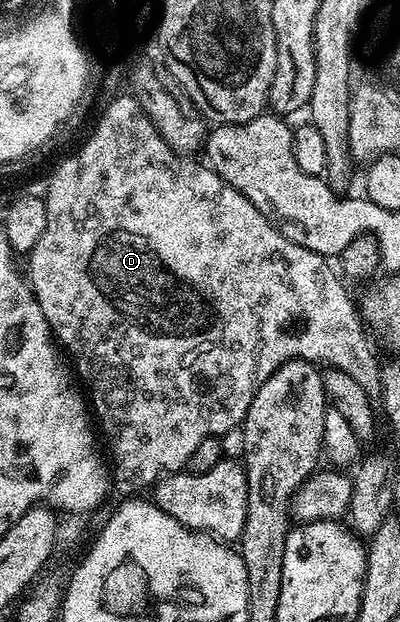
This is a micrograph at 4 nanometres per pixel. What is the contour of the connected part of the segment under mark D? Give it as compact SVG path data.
M118 95L100 114L100 122L93 127L88 142L76 149L79 157L72 159L65 156L64 162L53 171L52 178L48 181L48 193L44 197L46 231L42 231L42 239L38 239L32 252L27 254L26 280L32 287L38 307L42 307L42 315L46 315L46 323L52 329L53 338L62 346L70 361L72 356L75 376L82 385L84 380L83 388L86 390L91 412L98 422L99 432L102 437L104 432L104 437L112 448L110 477L116 480L117 487L124 495L140 495L143 494L140 493L143 489L151 490L161 477L181 472L202 439L223 438L224 433L230 432L235 425L237 428L243 422L248 404L254 399L258 387L262 387L268 376L287 361L299 359L320 367L341 369L369 395L379 394L381 362L376 361L376 353L368 342L361 310L352 302L347 289L349 286L341 280L333 266L333 270L328 266L331 265L329 258L283 237L264 218L262 211L258 211L258 207L250 203L250 199L227 185L207 164L199 165L198 162L175 153L168 146L167 139L160 134L163 133L161 126L149 119L148 113L135 96Z

